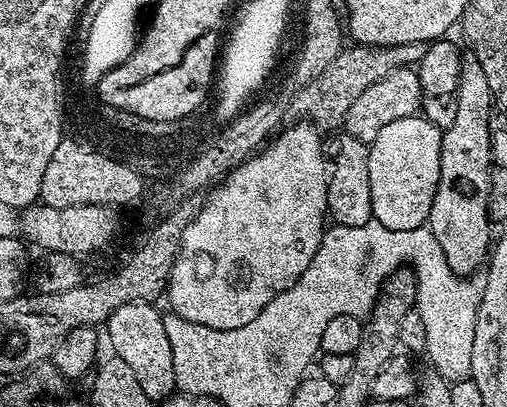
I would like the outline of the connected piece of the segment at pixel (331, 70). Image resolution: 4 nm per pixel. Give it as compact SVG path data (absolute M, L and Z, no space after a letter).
M403 43L402 46L392 47L370 47L368 45L351 45L341 49L340 53L332 60L329 60L322 74L318 74L304 87L299 89L293 96L291 102L287 105L287 113L294 118L303 118L305 121L311 122L317 129L332 128L328 130L336 130L341 127L346 118L346 113L350 110L350 104L355 101L366 90L366 87L372 86L374 82L380 81L382 77L386 77L393 70L403 67L411 67L418 64L425 54L427 45L422 43Z

